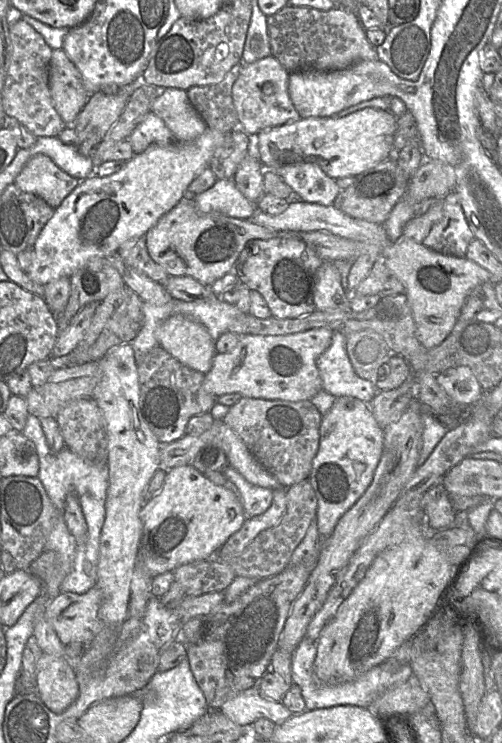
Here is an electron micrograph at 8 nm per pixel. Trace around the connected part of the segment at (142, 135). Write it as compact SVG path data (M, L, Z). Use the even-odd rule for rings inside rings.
M152 112L138 124L128 140L135 154L143 153L152 146L165 146L177 142L165 122Z

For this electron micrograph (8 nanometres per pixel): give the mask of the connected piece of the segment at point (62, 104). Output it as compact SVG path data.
M63 49L52 51L49 84L58 114L68 126L73 126L90 93L81 73Z

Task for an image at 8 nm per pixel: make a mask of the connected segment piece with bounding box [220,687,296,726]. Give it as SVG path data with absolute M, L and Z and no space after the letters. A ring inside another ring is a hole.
M257 687L246 689L228 699L220 711L240 726L252 726L260 718L267 718L280 725L296 715L282 702L264 697Z

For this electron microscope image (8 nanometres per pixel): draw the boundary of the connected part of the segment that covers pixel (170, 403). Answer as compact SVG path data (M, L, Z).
M156 346L149 351L143 361L138 365L140 382L141 411L149 427L162 444L176 441L186 435L189 420L202 413L209 413L218 398L208 393L204 388L205 374L182 364L162 346Z

